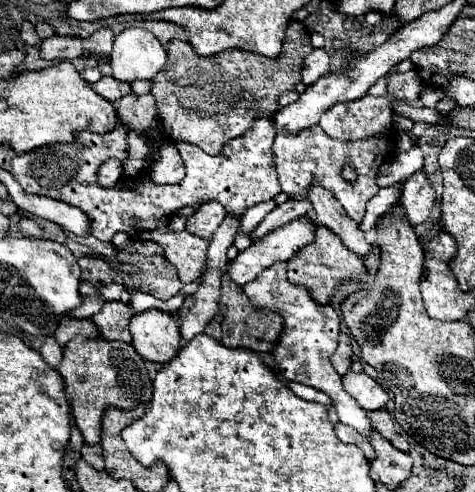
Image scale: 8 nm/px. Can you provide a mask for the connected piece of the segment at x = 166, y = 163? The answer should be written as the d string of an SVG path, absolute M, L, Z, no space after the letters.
M162 142L158 148L158 160L150 166L152 180L156 184L174 184L184 178L184 164L172 142Z

